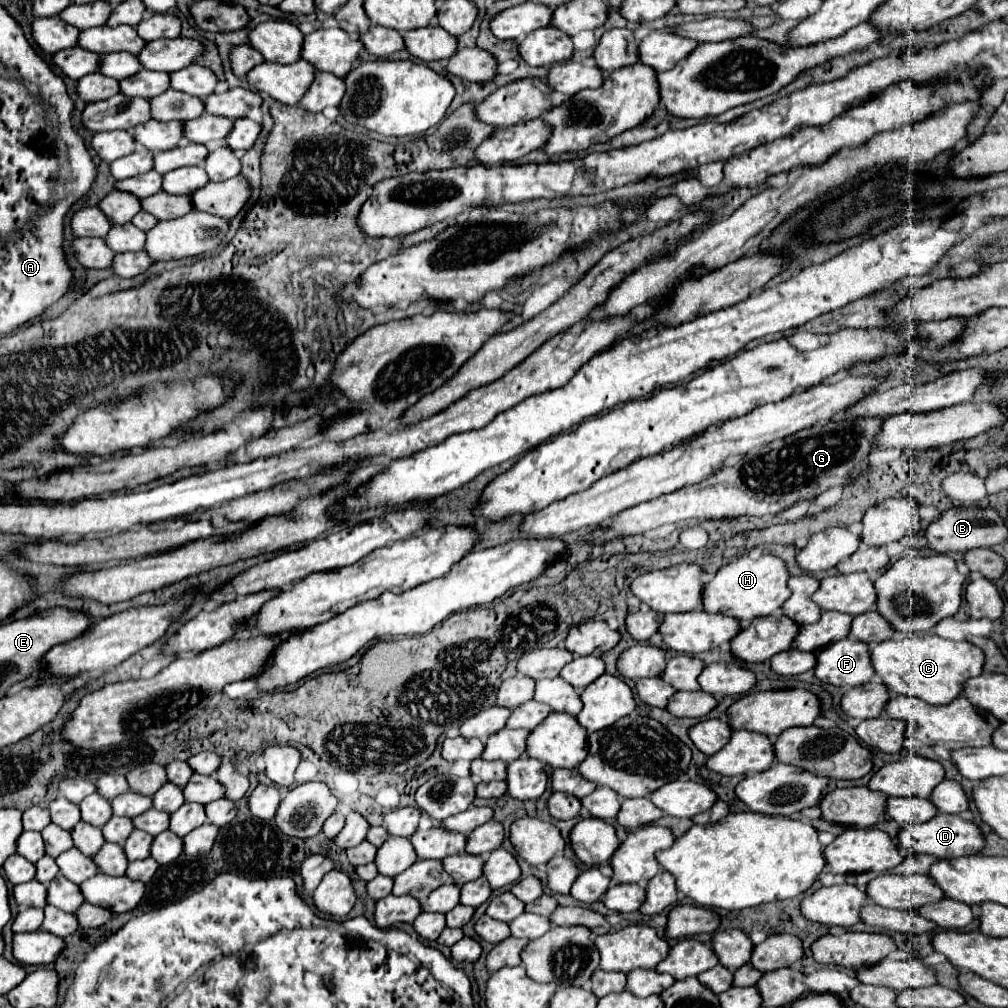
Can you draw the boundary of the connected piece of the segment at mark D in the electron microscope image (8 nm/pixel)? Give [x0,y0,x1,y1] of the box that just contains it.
[897,814,985,858]

